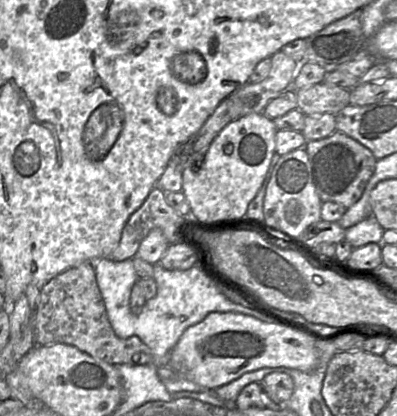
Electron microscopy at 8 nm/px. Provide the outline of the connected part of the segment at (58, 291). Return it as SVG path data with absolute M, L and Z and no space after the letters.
M90 261L68 268L42 286L34 313L34 339L36 346L72 345L93 358L113 365L153 363L151 350L139 337L121 339L114 333L97 285L94 262Z

